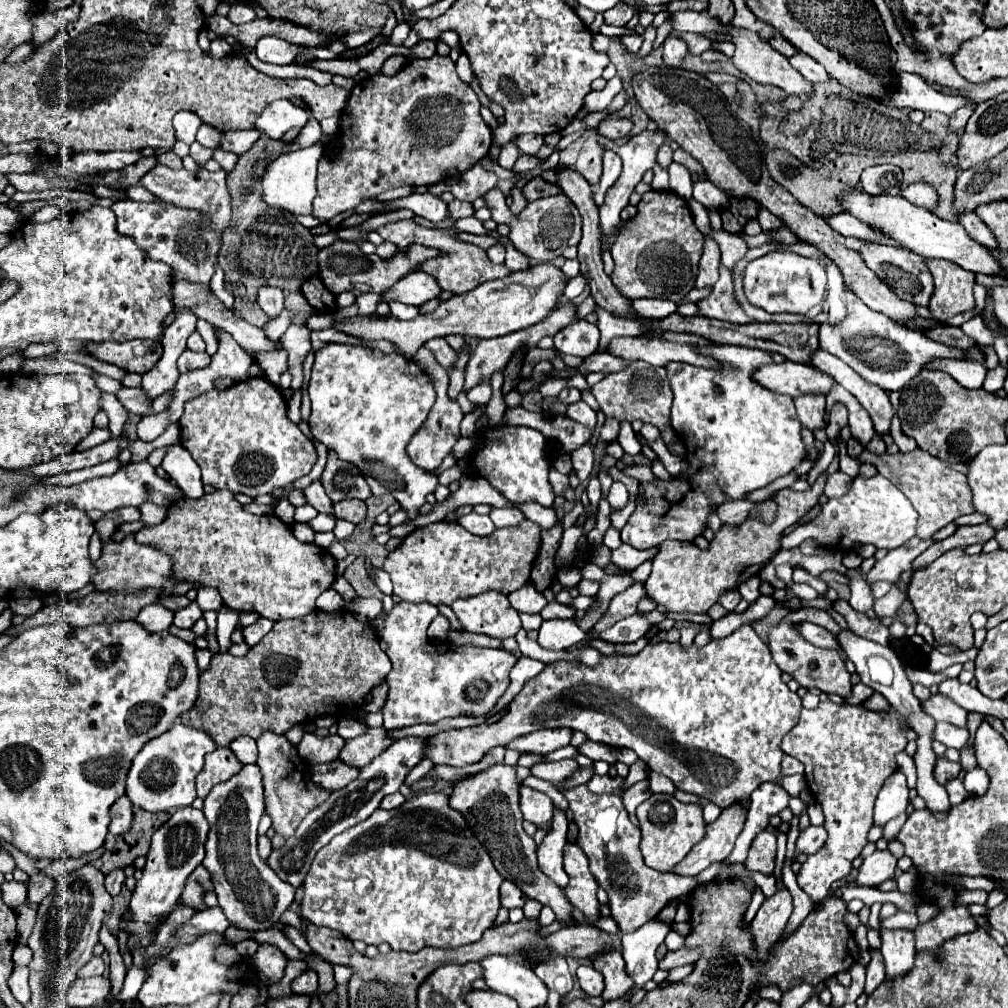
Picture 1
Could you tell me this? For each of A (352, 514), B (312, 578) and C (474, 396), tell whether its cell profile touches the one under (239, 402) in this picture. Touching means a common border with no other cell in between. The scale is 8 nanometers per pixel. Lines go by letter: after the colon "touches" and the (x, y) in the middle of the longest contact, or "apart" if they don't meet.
A: apart
B: touches (226, 489)
C: apart

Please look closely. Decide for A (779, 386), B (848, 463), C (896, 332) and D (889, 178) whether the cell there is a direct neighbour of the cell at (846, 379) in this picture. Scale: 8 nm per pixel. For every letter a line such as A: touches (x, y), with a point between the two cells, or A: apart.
A: touches (825, 373)
B: apart
C: touches (852, 369)
D: apart

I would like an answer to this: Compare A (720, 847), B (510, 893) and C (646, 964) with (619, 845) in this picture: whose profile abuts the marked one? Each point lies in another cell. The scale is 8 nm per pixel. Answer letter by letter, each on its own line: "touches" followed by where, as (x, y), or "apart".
A: touches (683, 875)
B: apart
C: touches (638, 927)

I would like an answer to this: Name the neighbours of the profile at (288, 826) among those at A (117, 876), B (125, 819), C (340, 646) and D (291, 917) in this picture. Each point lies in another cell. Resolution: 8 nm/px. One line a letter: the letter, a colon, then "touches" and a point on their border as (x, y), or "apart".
A: apart
B: apart
C: touches (270, 732)
D: apart

